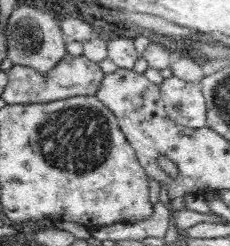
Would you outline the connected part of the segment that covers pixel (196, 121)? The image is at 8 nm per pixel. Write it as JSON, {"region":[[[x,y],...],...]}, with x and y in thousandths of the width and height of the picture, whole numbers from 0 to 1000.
{"region":[[[752,309],[713,321],[691,362],[730,476],[835,524],[896,516],[900,443],[870,337]]]}

